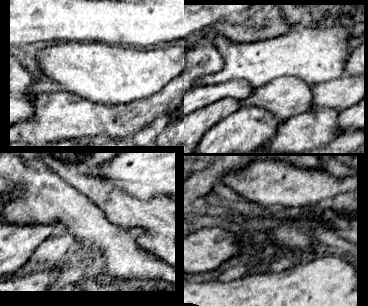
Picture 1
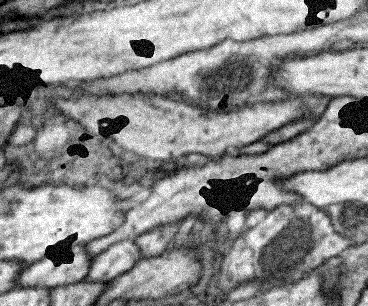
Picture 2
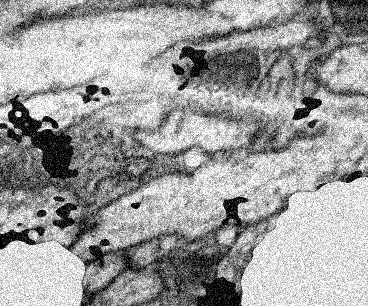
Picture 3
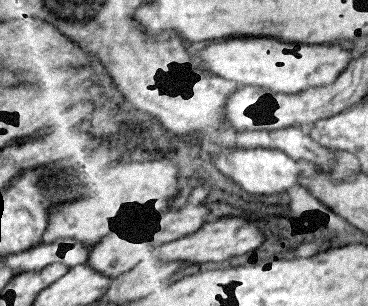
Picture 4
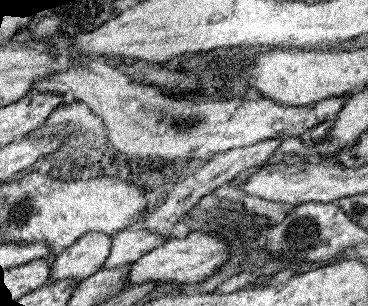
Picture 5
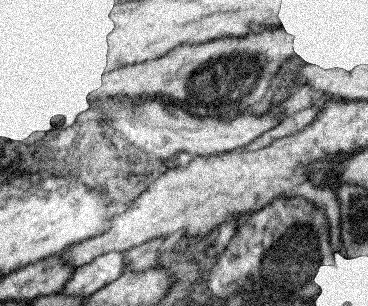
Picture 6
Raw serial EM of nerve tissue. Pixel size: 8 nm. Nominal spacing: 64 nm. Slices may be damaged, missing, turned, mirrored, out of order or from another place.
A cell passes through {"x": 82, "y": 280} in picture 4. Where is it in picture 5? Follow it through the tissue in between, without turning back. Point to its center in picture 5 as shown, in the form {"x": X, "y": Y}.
{"x": 49, "y": 302}

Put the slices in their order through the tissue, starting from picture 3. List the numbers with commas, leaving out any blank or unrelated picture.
3, 6, 2, 5, 1, 4

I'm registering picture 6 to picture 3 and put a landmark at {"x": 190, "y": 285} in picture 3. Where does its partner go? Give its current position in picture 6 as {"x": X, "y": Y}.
{"x": 181, "y": 294}

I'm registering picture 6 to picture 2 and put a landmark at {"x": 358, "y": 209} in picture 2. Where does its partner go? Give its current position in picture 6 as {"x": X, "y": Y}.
{"x": 364, "y": 196}

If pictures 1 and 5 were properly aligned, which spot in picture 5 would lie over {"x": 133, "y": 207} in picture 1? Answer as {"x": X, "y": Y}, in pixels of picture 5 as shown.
{"x": 144, "y": 70}

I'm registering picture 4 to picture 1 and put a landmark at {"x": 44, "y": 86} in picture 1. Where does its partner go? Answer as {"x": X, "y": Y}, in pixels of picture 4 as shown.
{"x": 220, "y": 82}

